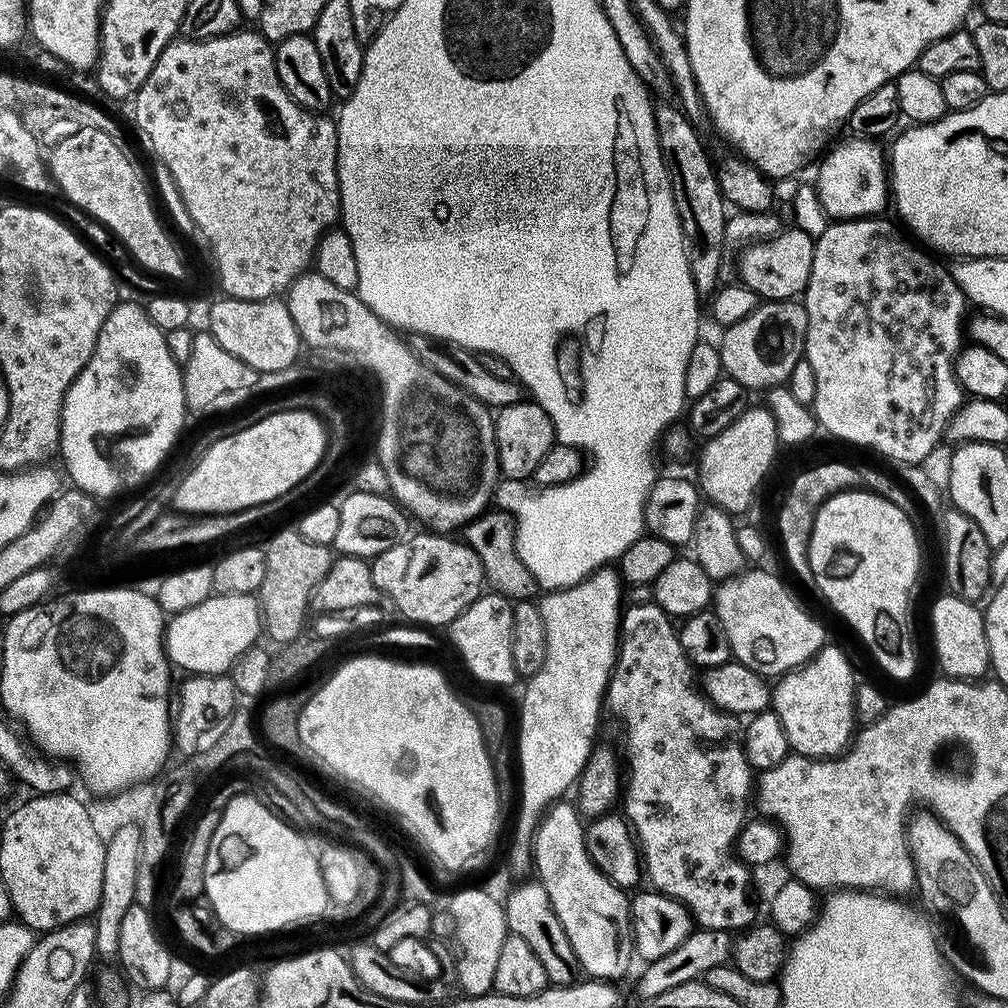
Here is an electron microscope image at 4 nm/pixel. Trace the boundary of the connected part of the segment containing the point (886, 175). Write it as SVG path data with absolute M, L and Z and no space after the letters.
M852 136L841 144L833 143L823 153L824 161L816 172L816 196L821 208L833 221L858 220L861 216L879 217L890 204L890 160L879 139Z

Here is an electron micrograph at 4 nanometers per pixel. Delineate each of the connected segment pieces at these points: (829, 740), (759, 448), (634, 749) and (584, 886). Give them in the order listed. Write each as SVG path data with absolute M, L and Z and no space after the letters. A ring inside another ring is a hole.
M832 642L812 657L808 663L785 672L772 688L771 711L778 714L782 730L786 730L788 747L797 756L812 756L822 760L839 756L851 745L858 723L855 696L858 678L852 673L848 656Z
M749 406L722 434L709 436L703 441L704 449L700 452L700 461L696 472L700 475L698 487L705 497L708 496L717 508L724 508L728 513L744 512L752 504L764 475L772 468L776 460L776 448L781 447L774 414L767 406Z
M648 602L648 604L632 604L623 609L620 617L620 643L616 645L616 667L612 670L612 677L608 679L608 690L604 693L604 704L613 712L614 715L620 719L620 724L625 728L624 732L624 748L628 751L628 772L626 768L626 779L622 784L622 804L624 800L624 810L622 810L622 816L627 821L629 829L634 833L634 840L638 845L639 857L642 861L643 875L648 878L651 891L661 892L663 896L668 896L672 900L677 900L680 904L683 904L688 915L692 917L693 921L699 927L702 928L722 928L725 930L744 930L749 927L757 919L756 916L756 904L752 901L752 876L750 873L749 865L745 864L739 856L734 854L736 847L736 839L740 836L740 832L744 829L746 821L749 819L750 813L748 813L748 804L750 808L750 801L754 796L754 769L750 766L750 762L746 758L744 753L744 746L742 743L742 724L739 719L731 712L724 712L722 709L716 707L707 695L702 691L701 685L698 683L698 672L693 664L686 658L686 654L682 650L682 642L680 641L680 633L677 625L674 623L673 617L667 616L667 614L661 610L654 602Z
M566 800L557 801L544 812L531 844L534 872L546 894L550 894L550 906L554 906L558 922L562 922L562 930L566 930L570 946L574 946L579 971L593 980L620 982L620 979L627 974L632 960L634 961L629 897L625 889L612 882L591 860L585 844L585 825L580 820L582 821L582 818L577 807L573 803L572 805L566 803Z

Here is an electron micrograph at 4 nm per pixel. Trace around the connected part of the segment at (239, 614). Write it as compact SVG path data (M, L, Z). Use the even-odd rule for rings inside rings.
M213 594L208 597L206 602L202 602L185 612L175 613L167 621L164 629L164 651L167 652L169 661L177 669L185 668L185 673L198 676L223 676L247 648L253 647L259 641L256 640L259 636L262 636L262 617L260 605L255 595L217 596Z

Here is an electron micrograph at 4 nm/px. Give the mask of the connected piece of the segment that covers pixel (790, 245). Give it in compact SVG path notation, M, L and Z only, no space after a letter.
M790 226L769 240L756 241L741 252L738 262L739 281L756 292L757 297L771 302L799 297L808 285L813 266L815 237L800 228Z

